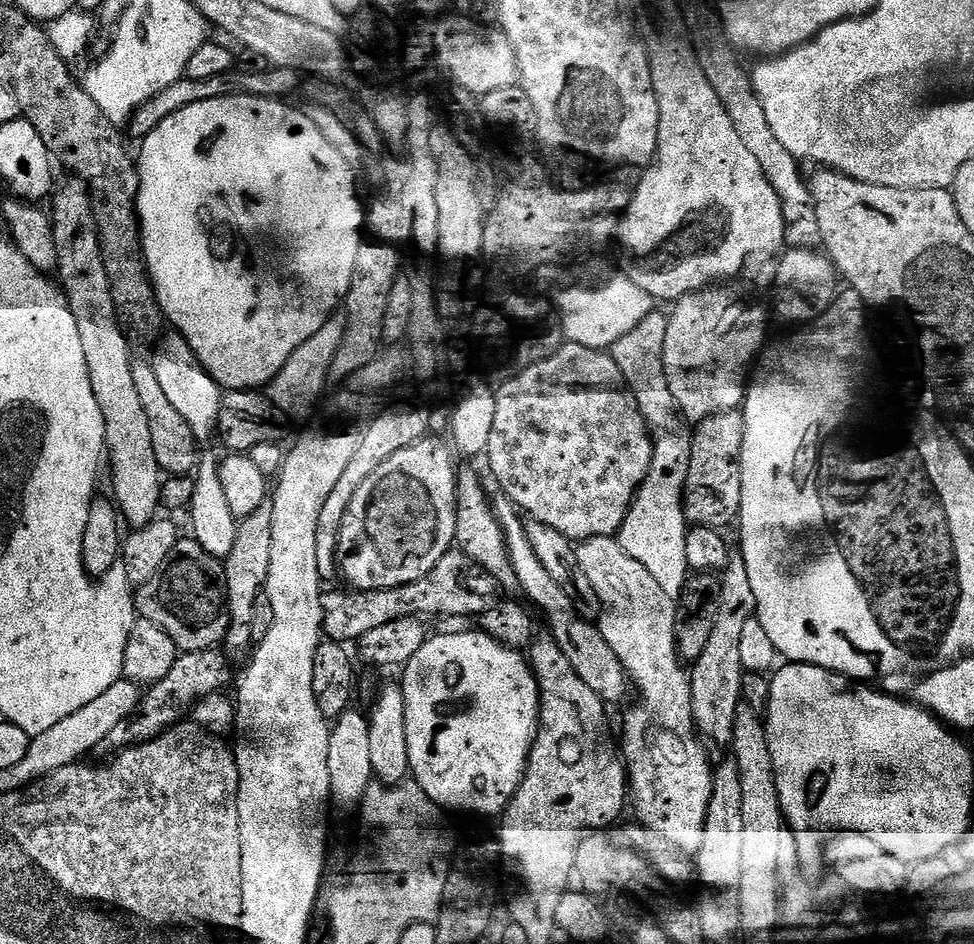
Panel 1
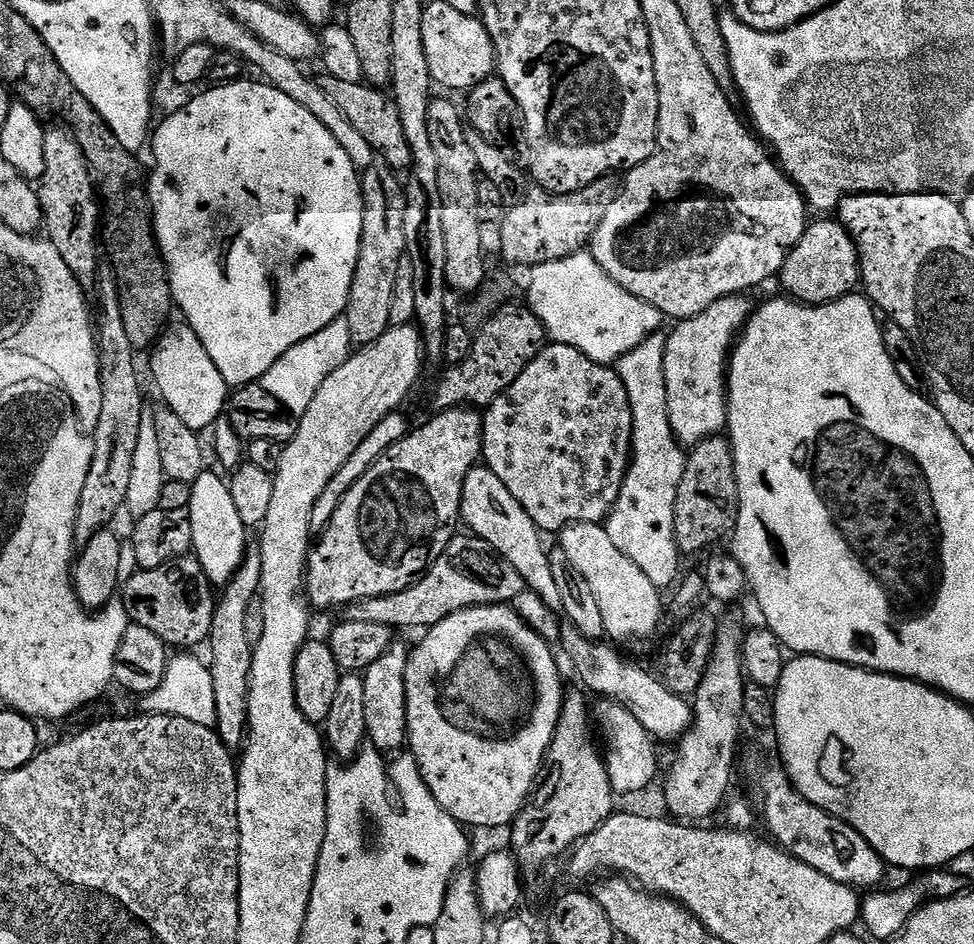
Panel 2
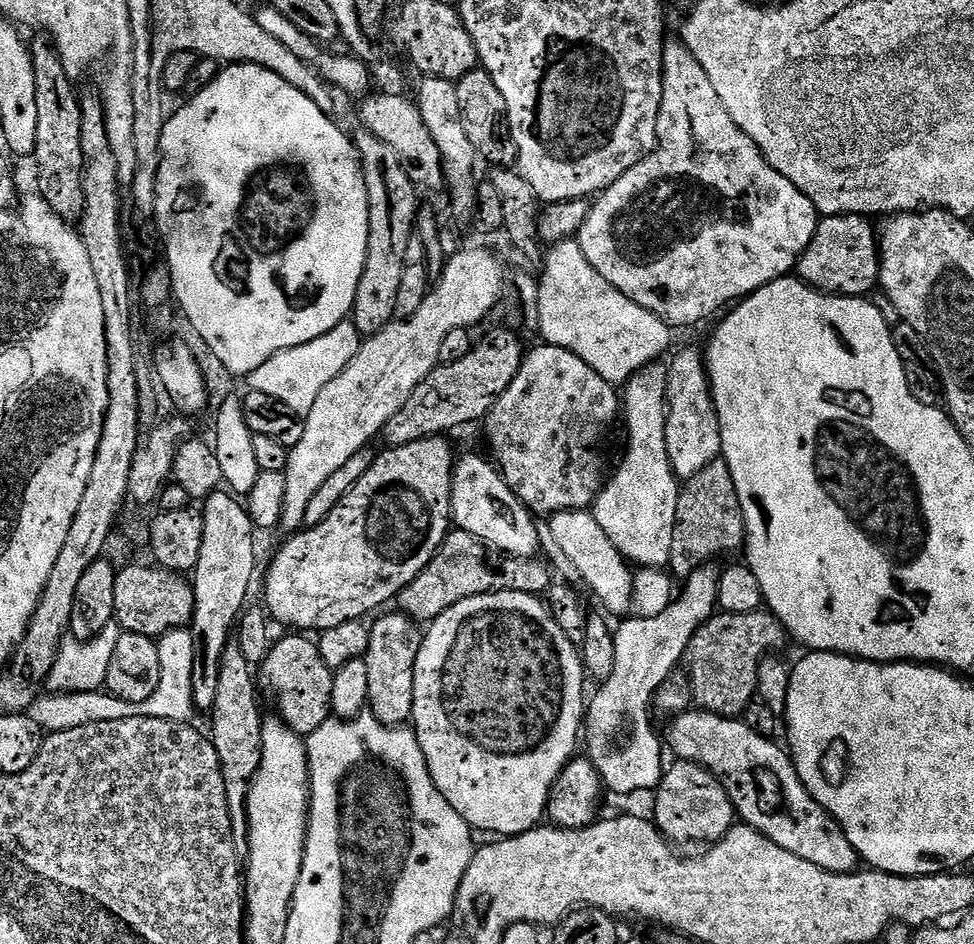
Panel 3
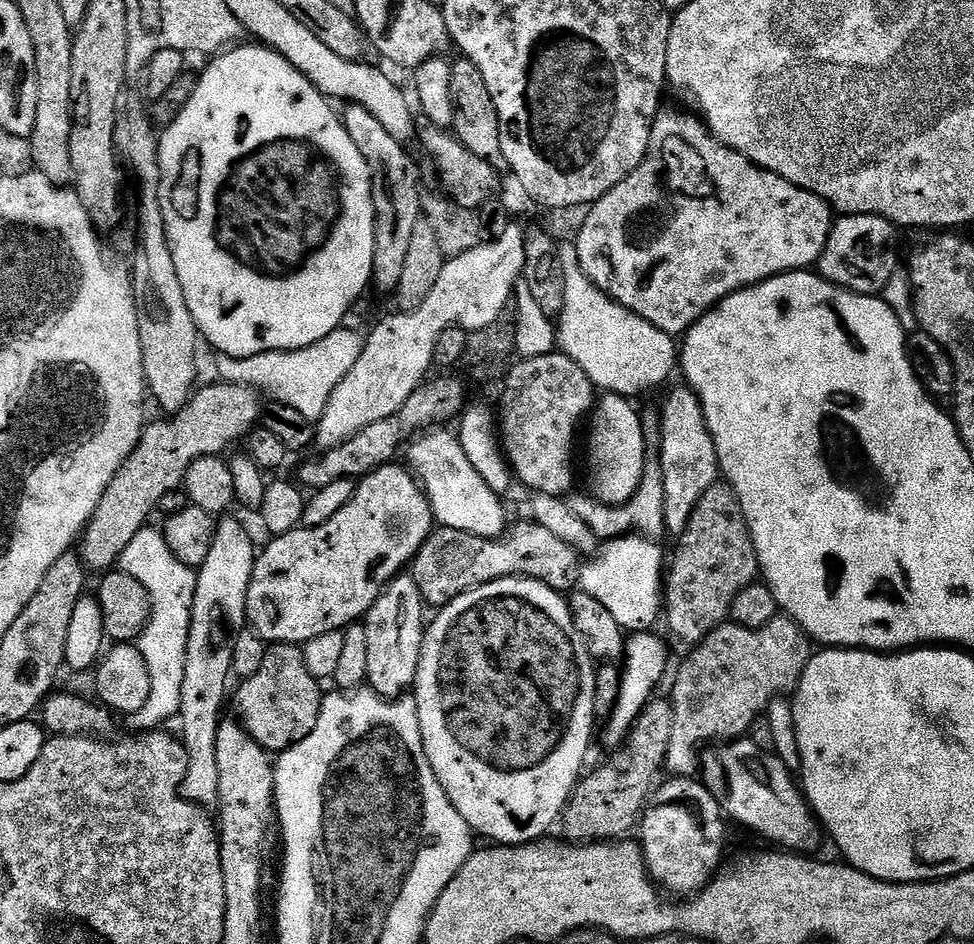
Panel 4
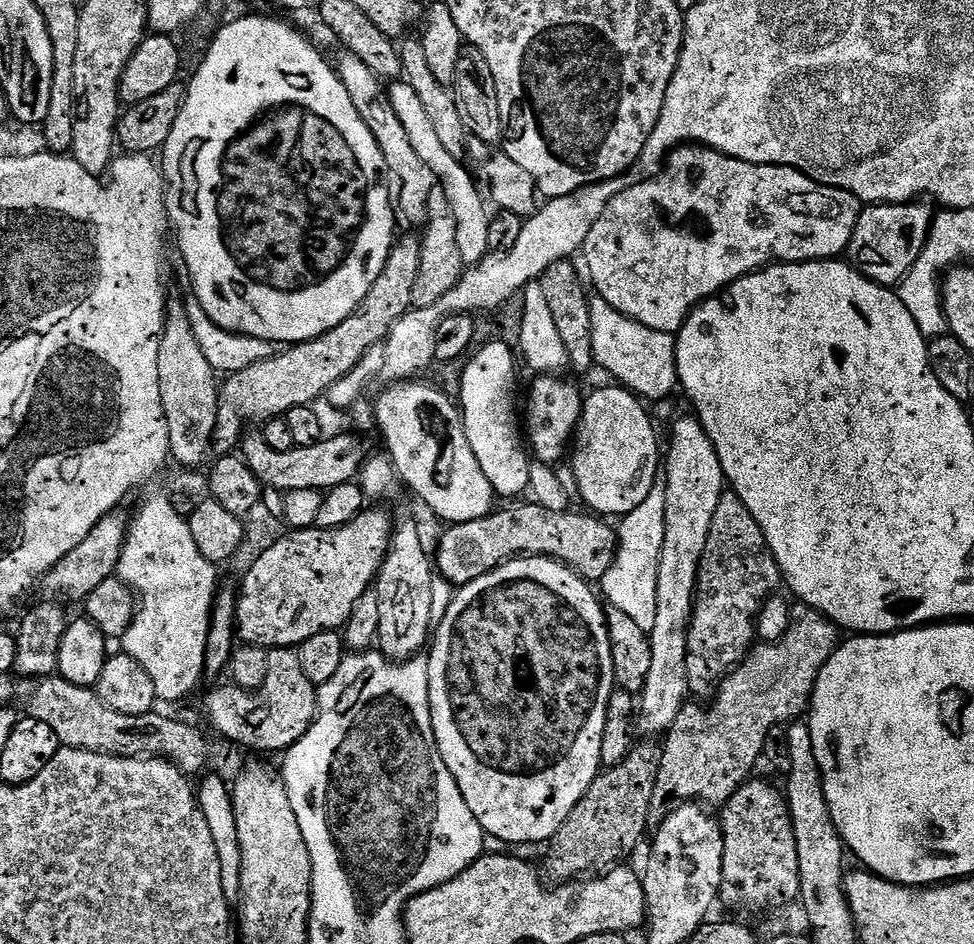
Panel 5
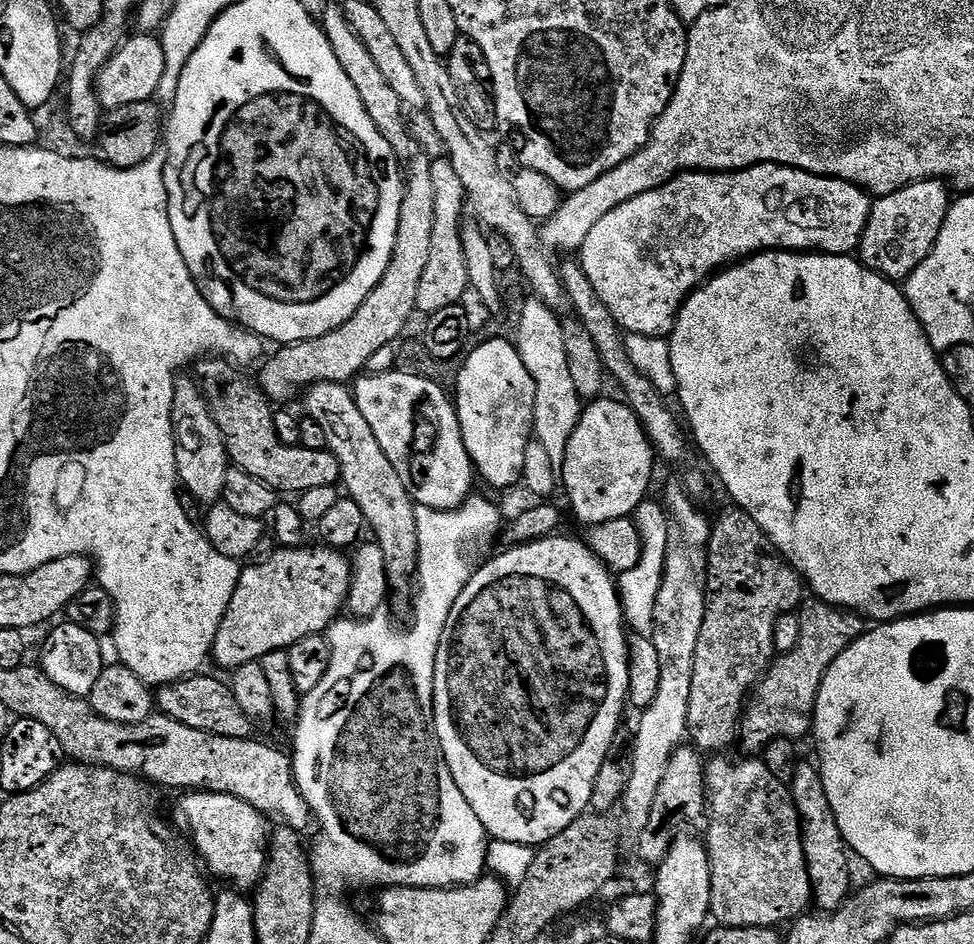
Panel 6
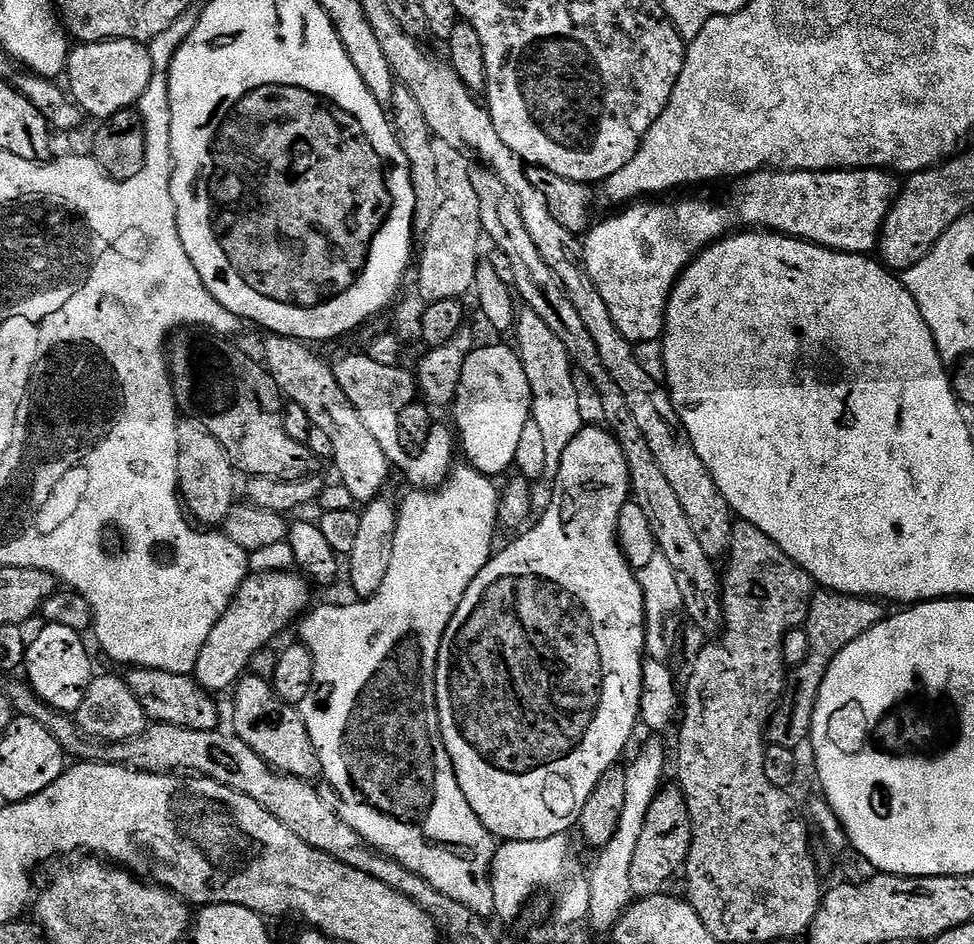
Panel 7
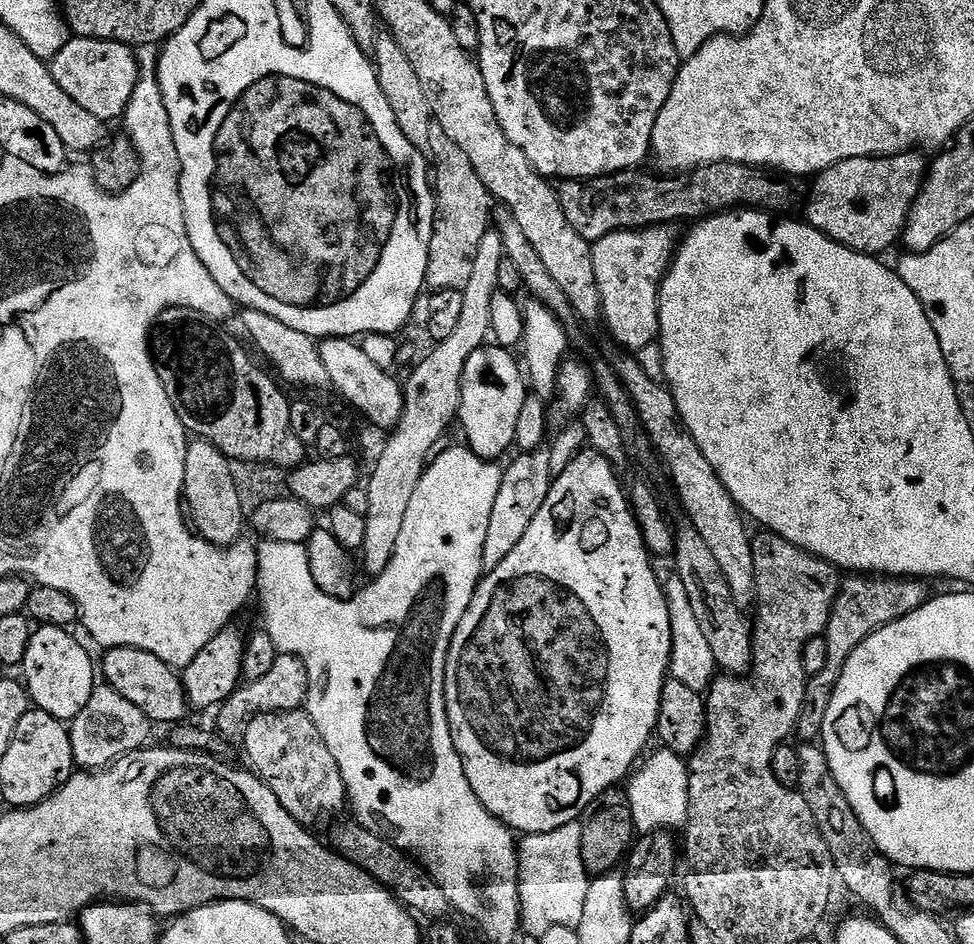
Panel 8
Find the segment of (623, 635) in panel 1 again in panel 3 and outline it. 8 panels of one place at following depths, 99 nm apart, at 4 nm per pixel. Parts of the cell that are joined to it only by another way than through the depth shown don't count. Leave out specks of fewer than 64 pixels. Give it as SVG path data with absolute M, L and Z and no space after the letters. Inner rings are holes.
M591 511L557 512L547 521L548 532L560 552L572 563L572 568L592 587L592 592L604 603L605 613L613 612L617 618L624 618L633 611L632 585L634 572L629 561L616 549L614 542L606 538L606 530L598 526Z

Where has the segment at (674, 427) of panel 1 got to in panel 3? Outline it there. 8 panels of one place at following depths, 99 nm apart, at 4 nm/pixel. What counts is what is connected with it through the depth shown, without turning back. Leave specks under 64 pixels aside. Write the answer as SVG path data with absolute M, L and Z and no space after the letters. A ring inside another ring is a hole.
M665 363L650 364L628 380L622 392L622 424L623 420L628 427L628 453L620 469L613 476L611 473L590 511L625 560L640 568L663 569L670 558L682 487L672 472L670 454L666 454L668 374Z

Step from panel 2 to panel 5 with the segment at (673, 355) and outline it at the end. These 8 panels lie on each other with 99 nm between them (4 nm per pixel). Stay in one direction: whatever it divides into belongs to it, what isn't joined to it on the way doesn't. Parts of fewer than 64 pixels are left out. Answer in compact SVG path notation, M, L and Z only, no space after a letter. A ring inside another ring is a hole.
M688 414L688 416L682 417L681 420L673 422L672 437L666 440L666 455L662 460L662 471L666 474L666 538L662 542L662 558L658 566L658 610L654 613L654 626L651 632L648 633L648 641L650 642L650 674L646 674L646 686L638 694L638 728L643 735L645 732L648 735L645 737L648 738L656 738L656 735L659 737L661 734L667 733L668 727L672 725L674 718L678 718L678 714L684 709L685 703L690 696L688 690L688 671L686 670L686 654L688 653L688 631L690 630L690 622L692 621L692 607L696 605L698 570L702 562L702 554L706 550L706 538L710 534L710 522L714 522L714 510L718 510L718 502L722 498L724 491L726 491L726 481L724 479L724 471L722 470L722 462L718 458L718 450L714 450L714 442L710 442L706 430L700 425L695 415Z

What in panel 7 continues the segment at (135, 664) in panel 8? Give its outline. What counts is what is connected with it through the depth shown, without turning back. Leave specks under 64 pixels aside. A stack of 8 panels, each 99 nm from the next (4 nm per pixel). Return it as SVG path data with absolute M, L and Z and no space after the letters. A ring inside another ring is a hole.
M132 666L127 669L126 679L134 698L142 702L142 710L149 721L207 732L215 732L221 727L220 712L212 701L215 700L213 693L206 691L191 675Z

